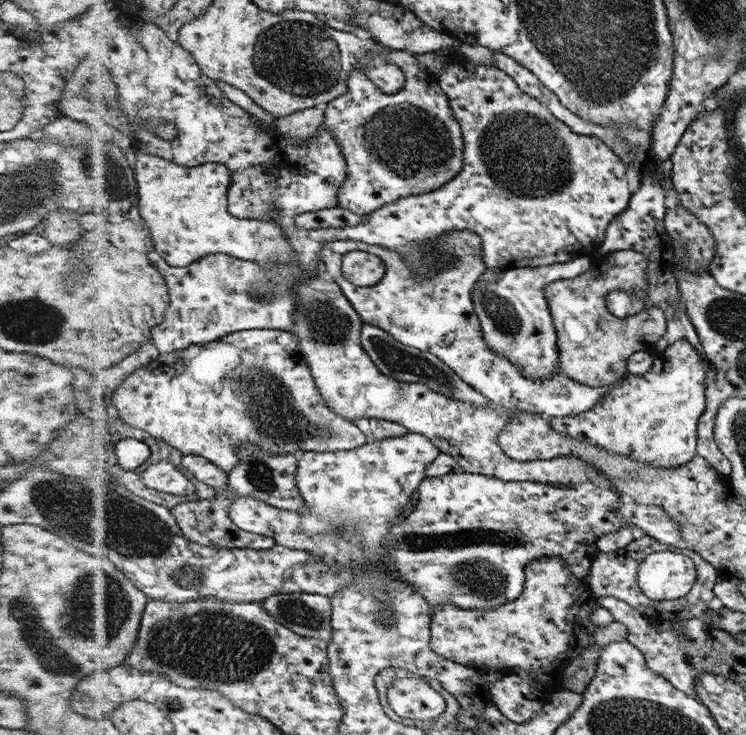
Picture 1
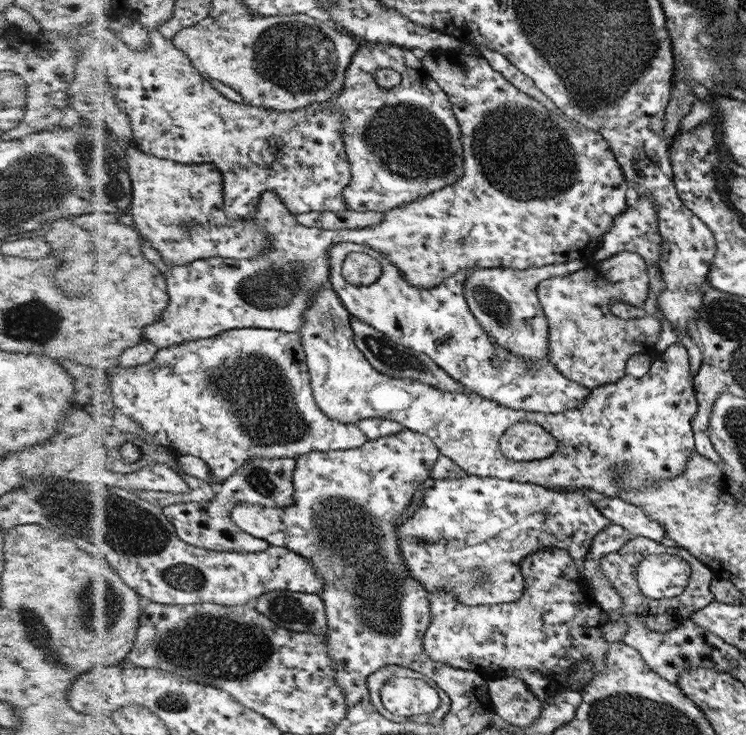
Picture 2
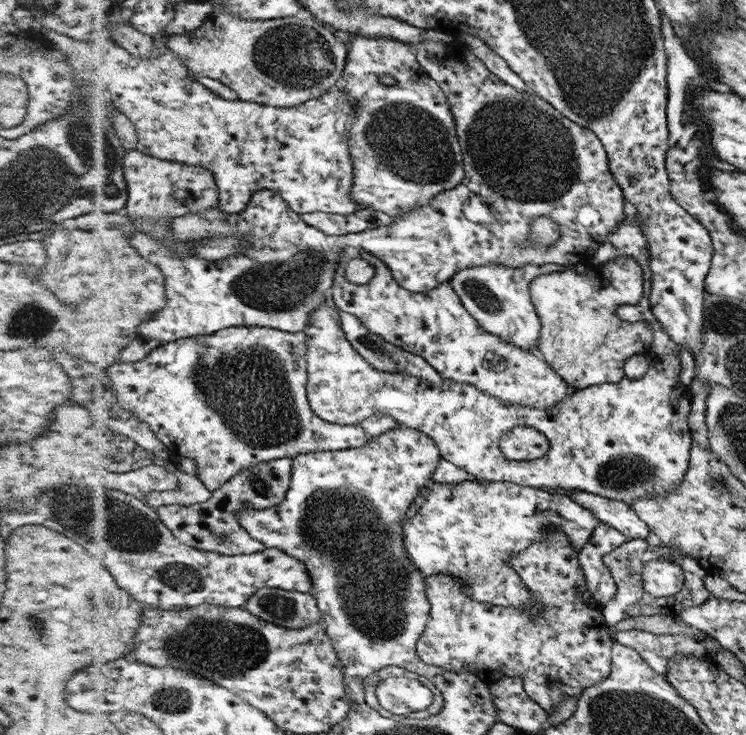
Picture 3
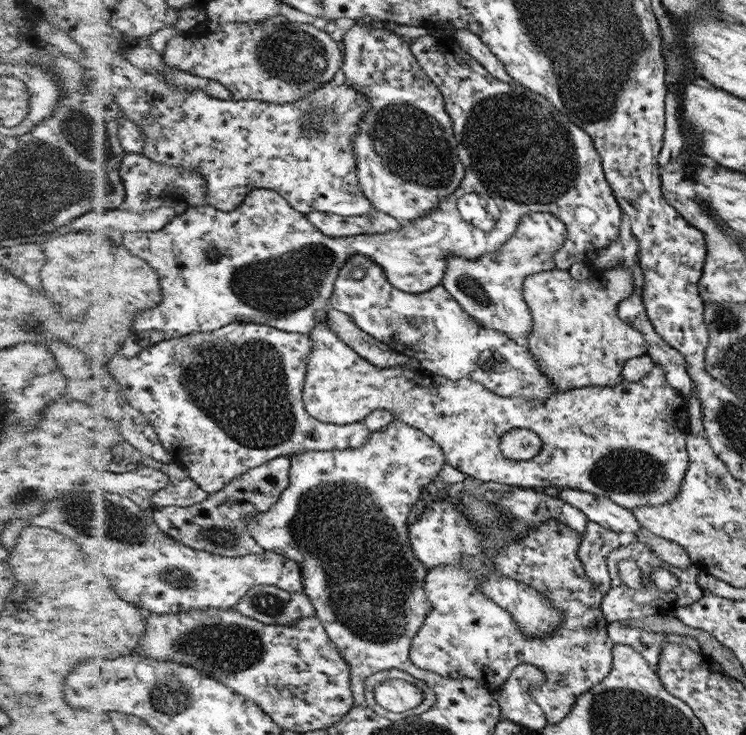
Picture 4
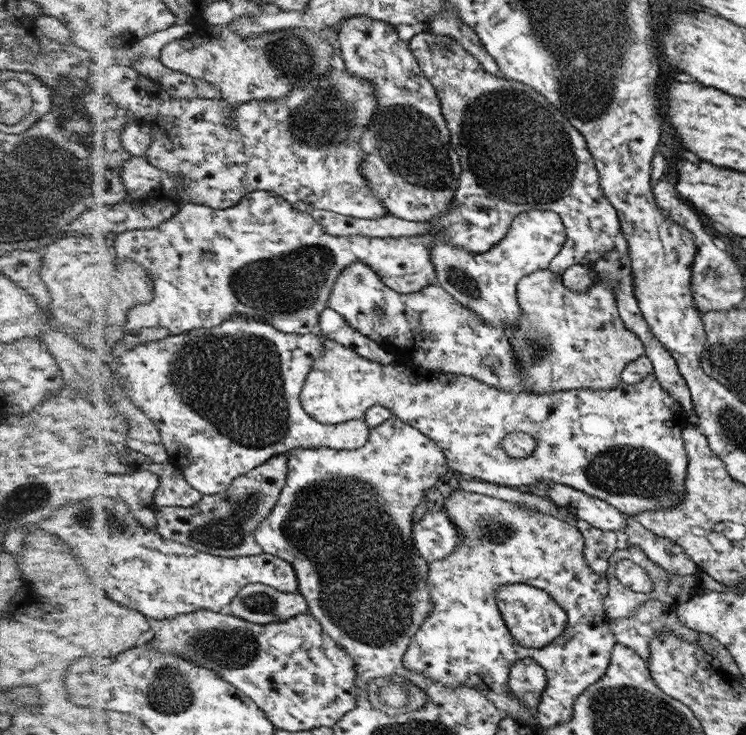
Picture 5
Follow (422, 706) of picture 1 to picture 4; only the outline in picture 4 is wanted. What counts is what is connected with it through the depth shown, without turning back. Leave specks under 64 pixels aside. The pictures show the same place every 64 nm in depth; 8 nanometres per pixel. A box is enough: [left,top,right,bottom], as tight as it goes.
[375,679,422,712]

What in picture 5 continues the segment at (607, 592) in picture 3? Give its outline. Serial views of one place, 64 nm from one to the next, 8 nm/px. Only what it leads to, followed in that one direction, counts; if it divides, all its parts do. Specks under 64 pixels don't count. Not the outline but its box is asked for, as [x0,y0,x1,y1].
[575,520,617,578]

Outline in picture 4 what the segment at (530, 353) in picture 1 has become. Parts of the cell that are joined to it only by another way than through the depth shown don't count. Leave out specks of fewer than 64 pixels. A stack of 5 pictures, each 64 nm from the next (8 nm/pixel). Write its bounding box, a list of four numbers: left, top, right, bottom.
[441,212,565,340]

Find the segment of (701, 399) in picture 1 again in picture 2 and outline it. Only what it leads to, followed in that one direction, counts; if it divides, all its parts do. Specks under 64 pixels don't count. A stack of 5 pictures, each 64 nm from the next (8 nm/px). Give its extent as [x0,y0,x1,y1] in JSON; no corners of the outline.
[301,284,700,497]

